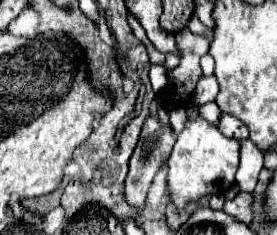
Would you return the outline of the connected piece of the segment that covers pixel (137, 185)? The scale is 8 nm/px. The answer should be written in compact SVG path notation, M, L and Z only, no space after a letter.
M155 113L149 115L141 131L139 143L135 147L135 153L131 157L129 175L125 179L125 197L131 205L135 207L145 205L145 197L151 187L151 181L159 171L159 167L169 157L173 143L175 137L171 133L171 127L161 125Z

